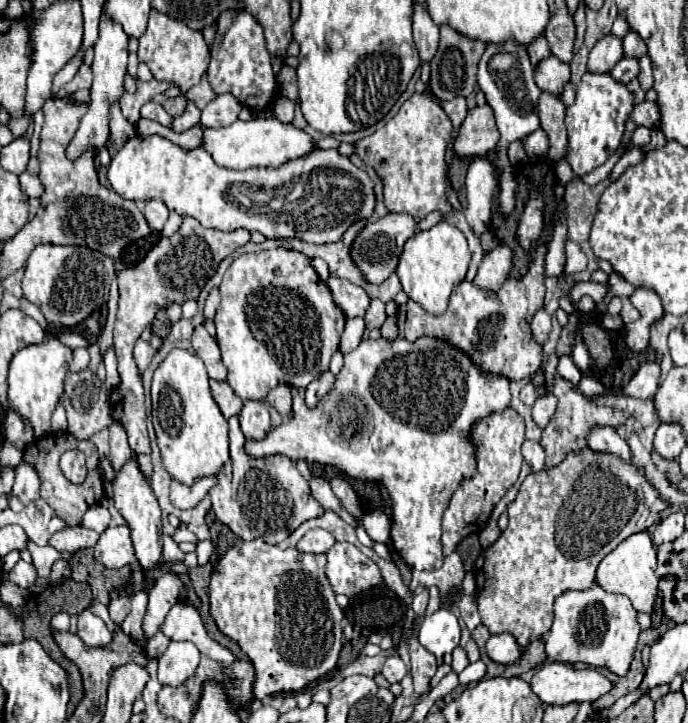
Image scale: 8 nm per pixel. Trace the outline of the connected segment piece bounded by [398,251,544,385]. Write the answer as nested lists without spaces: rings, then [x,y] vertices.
[[[536,251],[530,263],[530,271],[520,279],[506,279],[498,291],[486,291],[472,281],[462,281],[450,299],[450,307],[444,315],[434,317],[426,313],[418,303],[408,301],[400,307],[400,317],[406,317],[402,333],[404,339],[416,341],[418,337],[436,337],[452,343],[466,353],[482,373],[494,373],[508,381],[520,381],[530,377],[534,385],[542,385],[544,369],[542,345],[532,337],[530,321],[544,301],[544,253]]]

